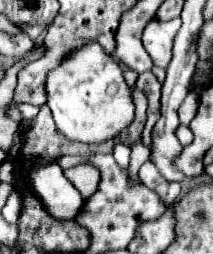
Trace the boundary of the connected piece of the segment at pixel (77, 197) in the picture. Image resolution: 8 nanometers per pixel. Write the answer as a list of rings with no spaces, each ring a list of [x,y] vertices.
[[[56,161],[46,163],[46,167],[36,167],[34,171],[30,171],[30,179],[26,181],[30,183],[30,187],[34,187],[34,193],[54,219],[72,221],[84,203],[82,195],[64,177]]]

